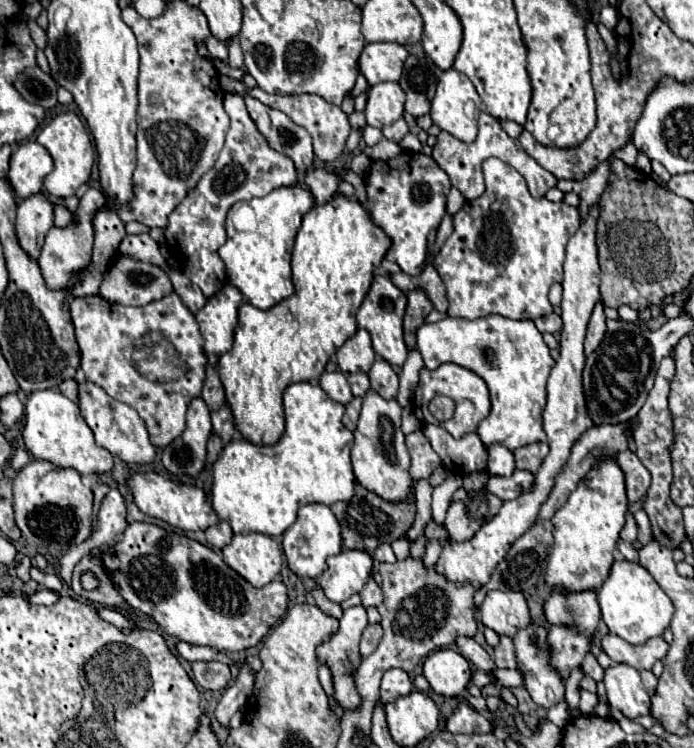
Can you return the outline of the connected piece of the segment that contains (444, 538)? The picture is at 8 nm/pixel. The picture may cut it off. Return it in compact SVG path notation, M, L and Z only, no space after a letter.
M431 519L431 521L427 523L427 527L425 527L425 539L427 539L427 541L431 541L431 539L437 539L437 541L439 541L443 547L451 543L451 537L449 537L447 529L445 529L443 525L435 523L433 519Z

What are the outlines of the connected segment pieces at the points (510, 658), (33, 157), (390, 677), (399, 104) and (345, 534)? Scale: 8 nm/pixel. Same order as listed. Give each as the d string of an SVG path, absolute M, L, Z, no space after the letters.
M501 637L499 645L495 647L495 659L497 659L497 667L507 667L507 669L517 667L515 645L513 645L511 637Z
M25 141L13 151L7 177L17 197L31 197L43 189L43 181L51 171L53 159L49 151L37 141Z
M389 669L381 681L381 703L395 701L401 695L413 691L413 683L403 669Z
M385 81L373 85L369 89L367 107L365 107L367 123L379 129L395 123L403 113L403 103L405 103L405 93L397 83Z
M357 483L355 495L349 503L333 503L331 511L335 513L339 525L341 525L341 537L343 545L349 549L367 549L369 553L375 551L377 545L391 543L399 535L403 535L411 525L415 517L415 505L405 505L405 503L389 503L377 497L375 493L367 491Z

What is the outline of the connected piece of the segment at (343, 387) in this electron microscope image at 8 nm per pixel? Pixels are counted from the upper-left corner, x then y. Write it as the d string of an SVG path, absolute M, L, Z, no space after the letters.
M325 371L325 373L321 375L319 385L323 387L323 391L325 391L331 399L335 399L335 401L339 401L339 403L343 403L343 405L347 405L347 403L353 399L353 393L351 393L351 389L349 389L347 377L345 377L345 373L341 373L341 371L333 371L333 373L327 373L327 371Z

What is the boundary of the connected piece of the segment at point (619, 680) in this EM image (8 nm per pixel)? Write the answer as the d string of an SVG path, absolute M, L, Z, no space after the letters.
M617 663L605 669L603 683L607 689L609 705L623 711L625 717L633 719L637 715L649 715L651 699L635 667L627 663Z

